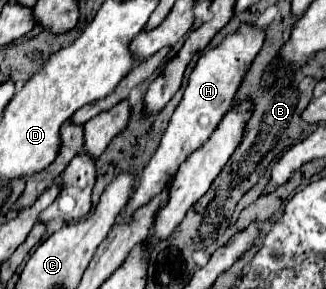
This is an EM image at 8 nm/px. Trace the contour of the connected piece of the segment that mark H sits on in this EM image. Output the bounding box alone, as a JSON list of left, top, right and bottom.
[122,24,264,220]

